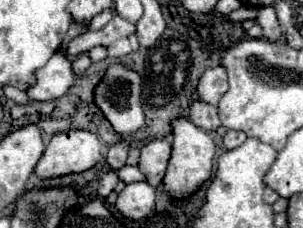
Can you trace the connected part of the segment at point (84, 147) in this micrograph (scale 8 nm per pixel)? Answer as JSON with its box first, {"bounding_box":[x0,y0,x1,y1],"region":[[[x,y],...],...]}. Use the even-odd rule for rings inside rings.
{"bounding_box":[34,131,102,179],"region":[[[90,131],[56,133],[34,173],[40,179],[54,179],[68,173],[82,173],[92,169],[102,157],[102,145]]]}

